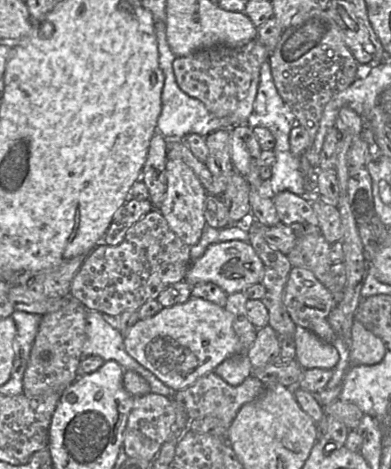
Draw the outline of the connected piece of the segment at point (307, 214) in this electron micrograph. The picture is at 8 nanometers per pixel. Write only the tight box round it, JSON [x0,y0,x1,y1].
[272,191,321,237]

